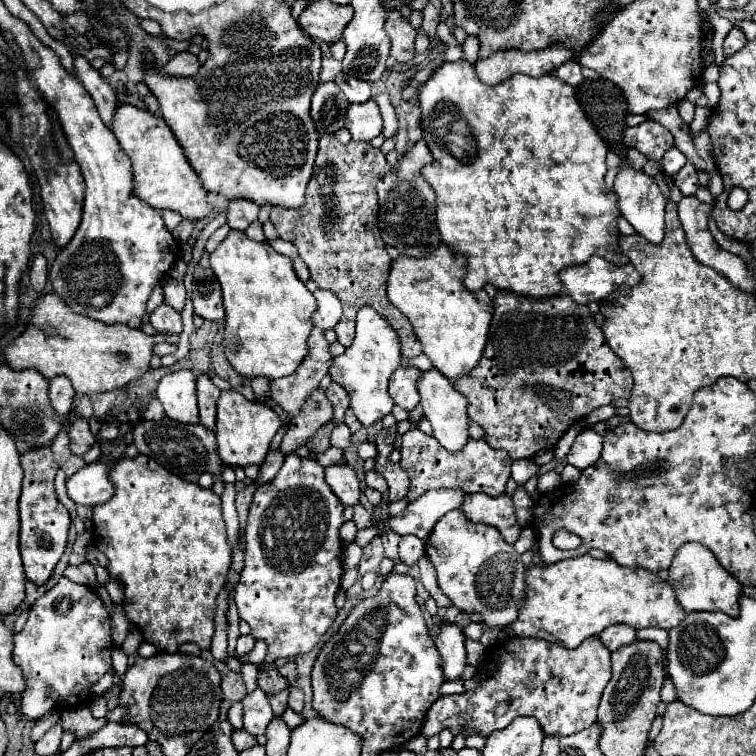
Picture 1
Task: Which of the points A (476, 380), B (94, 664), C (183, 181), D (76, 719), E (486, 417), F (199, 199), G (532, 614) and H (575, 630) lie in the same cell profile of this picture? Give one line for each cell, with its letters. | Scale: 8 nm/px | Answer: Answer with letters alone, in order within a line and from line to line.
A E
B
C F
D
G H

